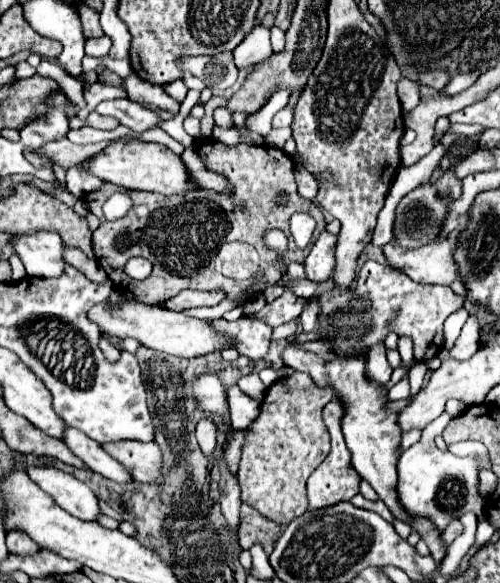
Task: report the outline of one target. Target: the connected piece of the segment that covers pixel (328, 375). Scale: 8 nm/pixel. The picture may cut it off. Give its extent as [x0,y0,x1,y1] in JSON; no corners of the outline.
[281,339,447,565]

